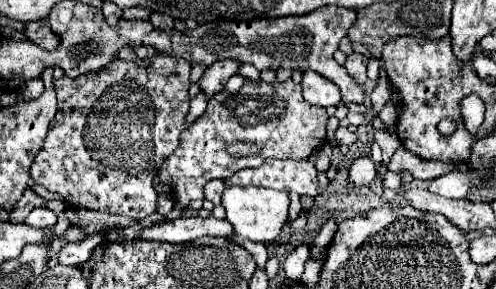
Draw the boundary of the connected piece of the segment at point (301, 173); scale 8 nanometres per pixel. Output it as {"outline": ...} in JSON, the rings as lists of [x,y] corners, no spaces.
{"outline":[[[268,159],[256,169],[242,169],[236,171],[232,177],[224,181],[226,187],[234,185],[258,185],[278,191],[294,191],[298,195],[318,195],[318,171],[316,167],[306,161],[280,161],[280,159]]]}

